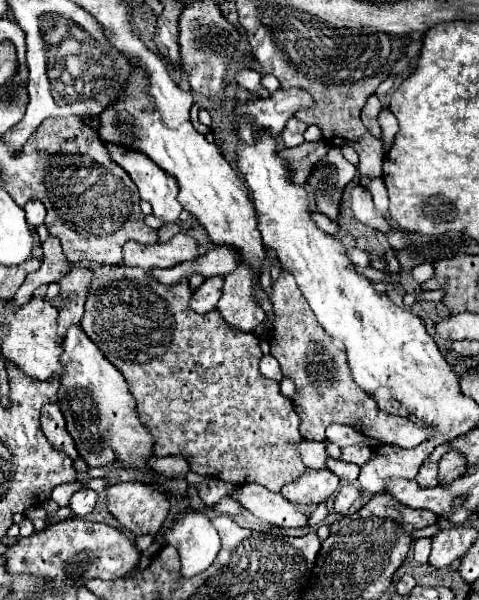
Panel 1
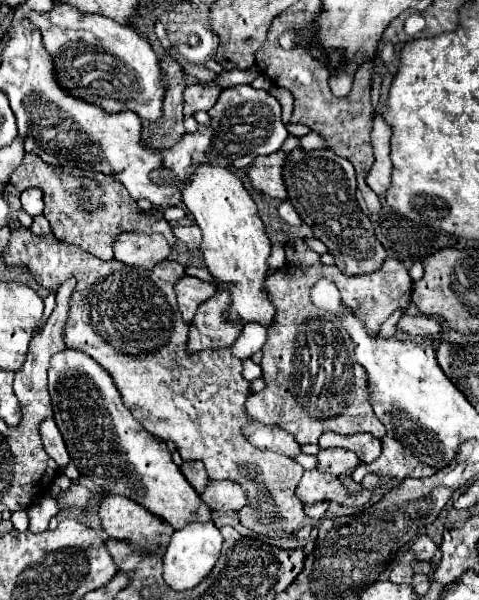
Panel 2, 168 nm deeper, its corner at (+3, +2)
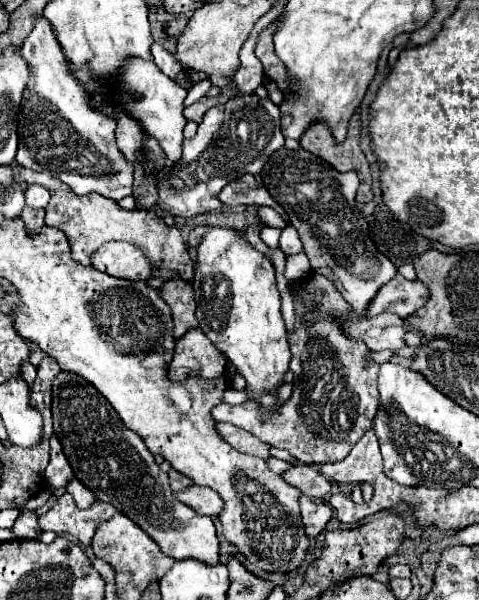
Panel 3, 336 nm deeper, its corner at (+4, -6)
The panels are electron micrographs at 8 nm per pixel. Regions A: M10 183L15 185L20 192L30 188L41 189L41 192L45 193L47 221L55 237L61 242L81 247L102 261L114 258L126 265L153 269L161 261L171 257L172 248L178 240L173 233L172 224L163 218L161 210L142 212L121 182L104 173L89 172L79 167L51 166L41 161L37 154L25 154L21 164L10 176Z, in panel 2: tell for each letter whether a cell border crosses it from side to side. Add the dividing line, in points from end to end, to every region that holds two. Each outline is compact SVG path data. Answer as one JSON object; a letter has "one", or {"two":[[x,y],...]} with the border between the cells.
{"A":{"two":[[172,247],[158,232],[125,231],[112,243],[112,255],[114,257]]}}

